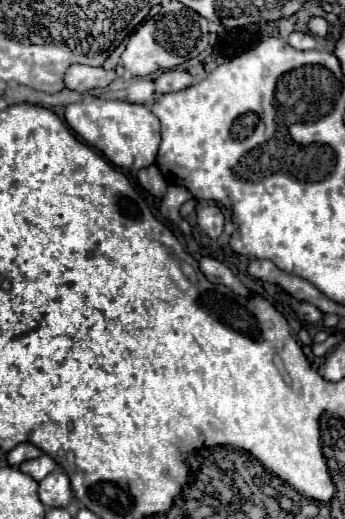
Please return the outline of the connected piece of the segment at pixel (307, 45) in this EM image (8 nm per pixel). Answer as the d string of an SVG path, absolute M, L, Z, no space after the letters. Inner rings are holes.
M292 32L288 36L288 44L296 50L310 50L310 48L316 48L316 38L312 34L306 34L306 32Z

